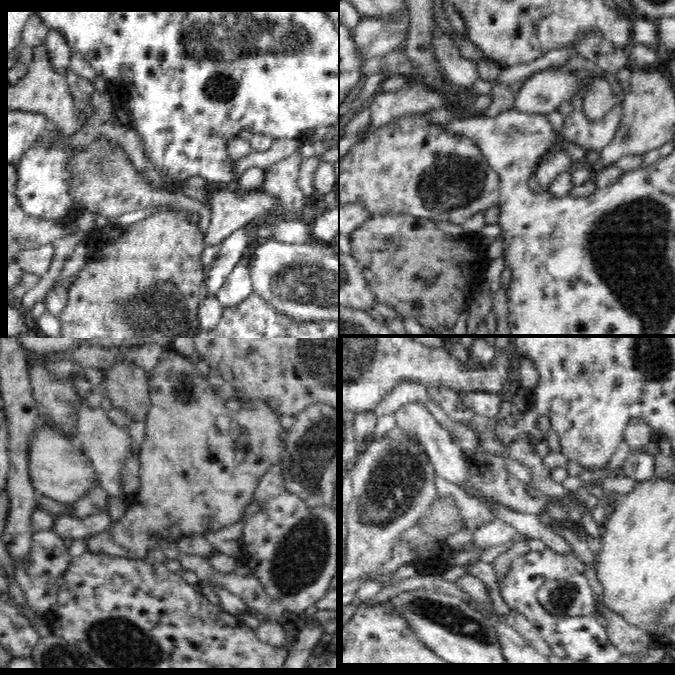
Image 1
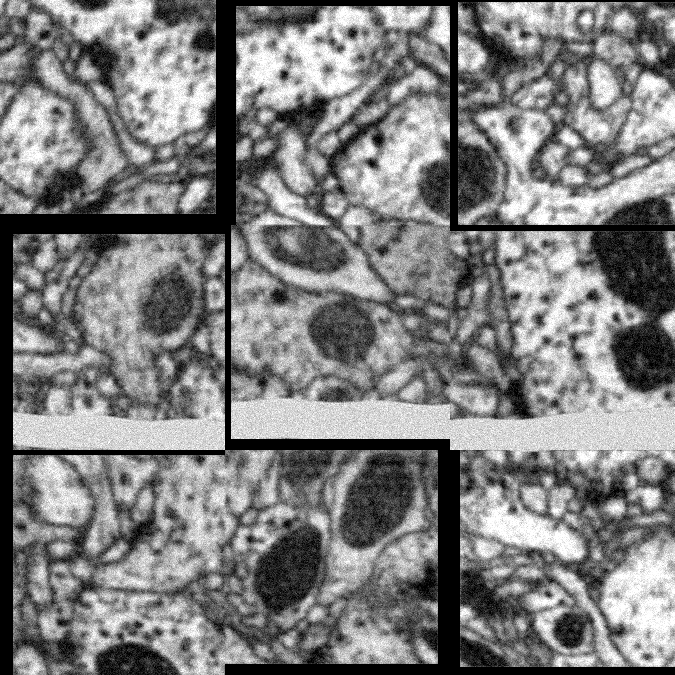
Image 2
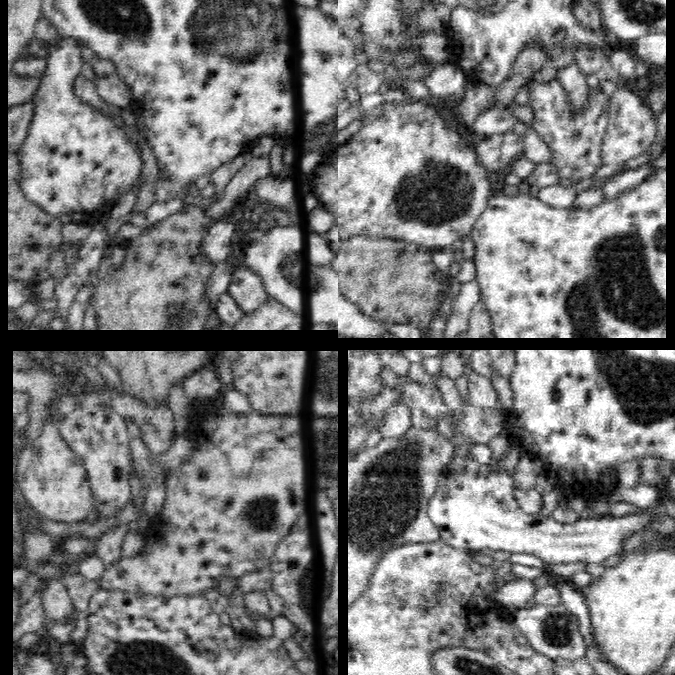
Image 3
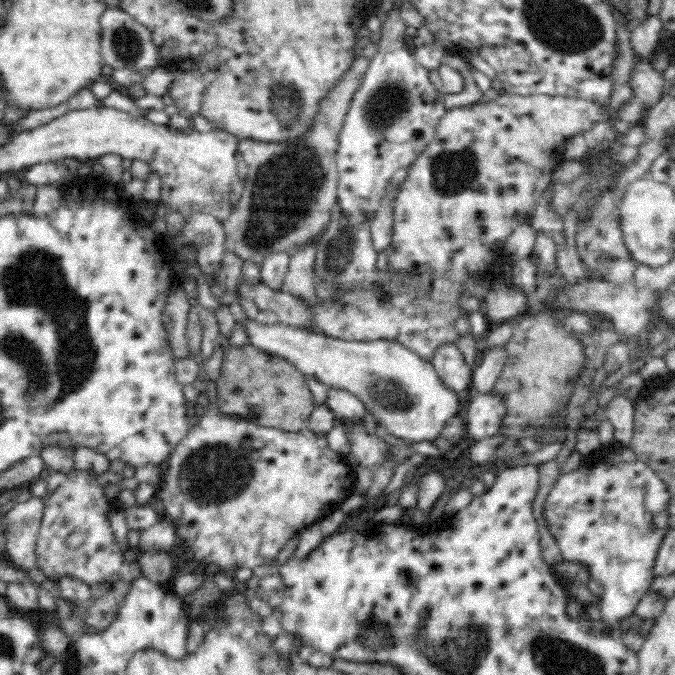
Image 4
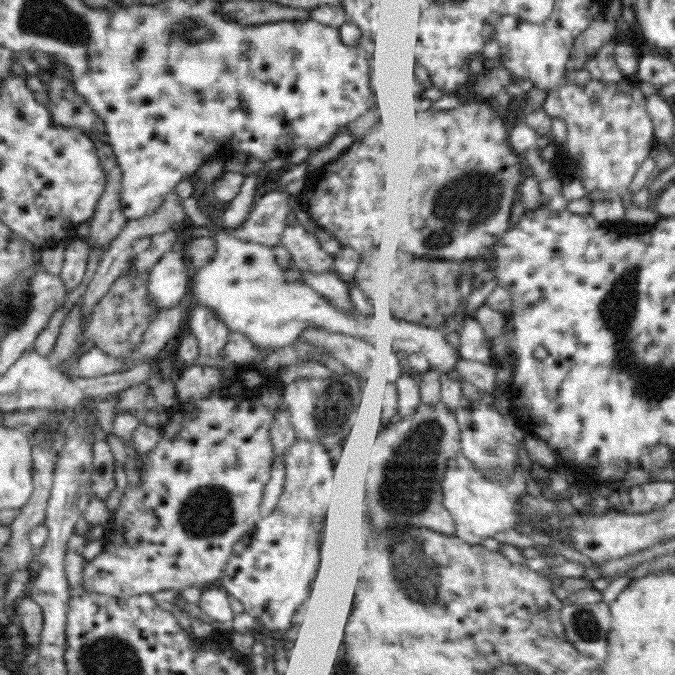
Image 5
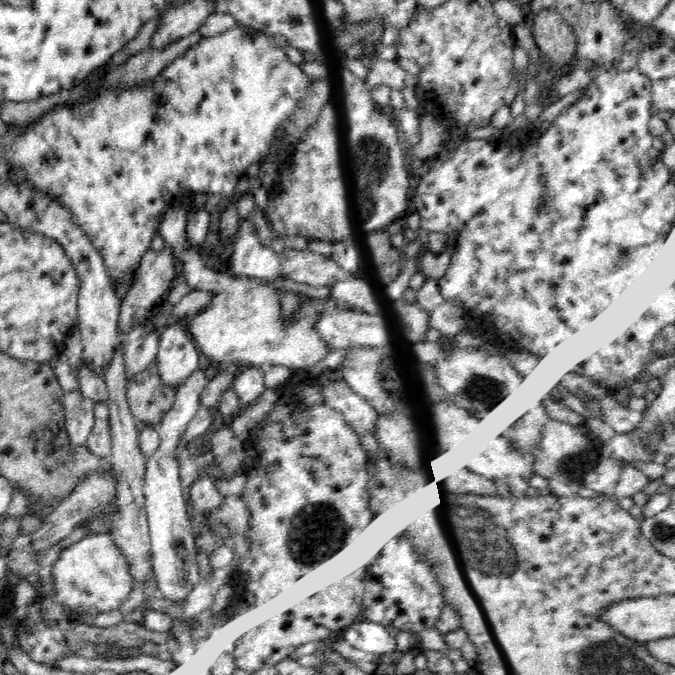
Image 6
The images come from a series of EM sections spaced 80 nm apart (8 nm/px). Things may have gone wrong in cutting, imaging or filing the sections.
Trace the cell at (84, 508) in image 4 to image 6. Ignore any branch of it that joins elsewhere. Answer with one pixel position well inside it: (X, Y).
(466, 52)

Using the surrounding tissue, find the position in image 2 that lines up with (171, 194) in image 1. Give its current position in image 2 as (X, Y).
(154, 150)

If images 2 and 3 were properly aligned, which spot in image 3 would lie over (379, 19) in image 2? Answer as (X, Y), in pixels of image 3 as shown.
(344, 44)

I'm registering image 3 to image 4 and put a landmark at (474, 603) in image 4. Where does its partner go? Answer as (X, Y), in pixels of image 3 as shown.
(213, 69)

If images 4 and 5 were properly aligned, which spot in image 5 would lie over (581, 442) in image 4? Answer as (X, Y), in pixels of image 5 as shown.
(78, 244)

